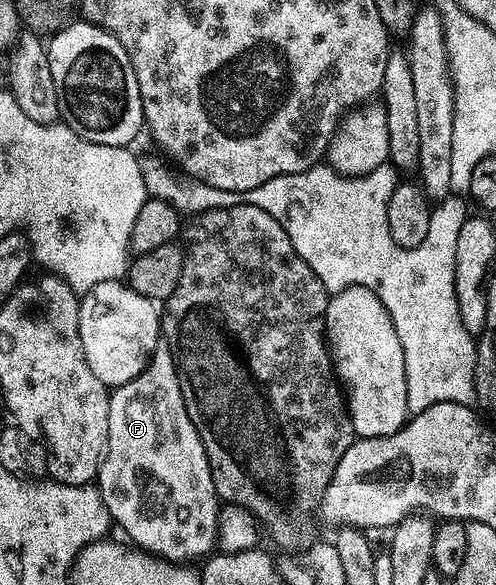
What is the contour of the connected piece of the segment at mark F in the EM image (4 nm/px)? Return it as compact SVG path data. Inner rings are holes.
M163 340L156 345L142 373L111 391L110 428L95 485L106 504L109 519L124 529L123 537L133 547L177 564L192 564L195 558L203 559L217 549L222 503L216 496L204 445L182 400L176 361Z

